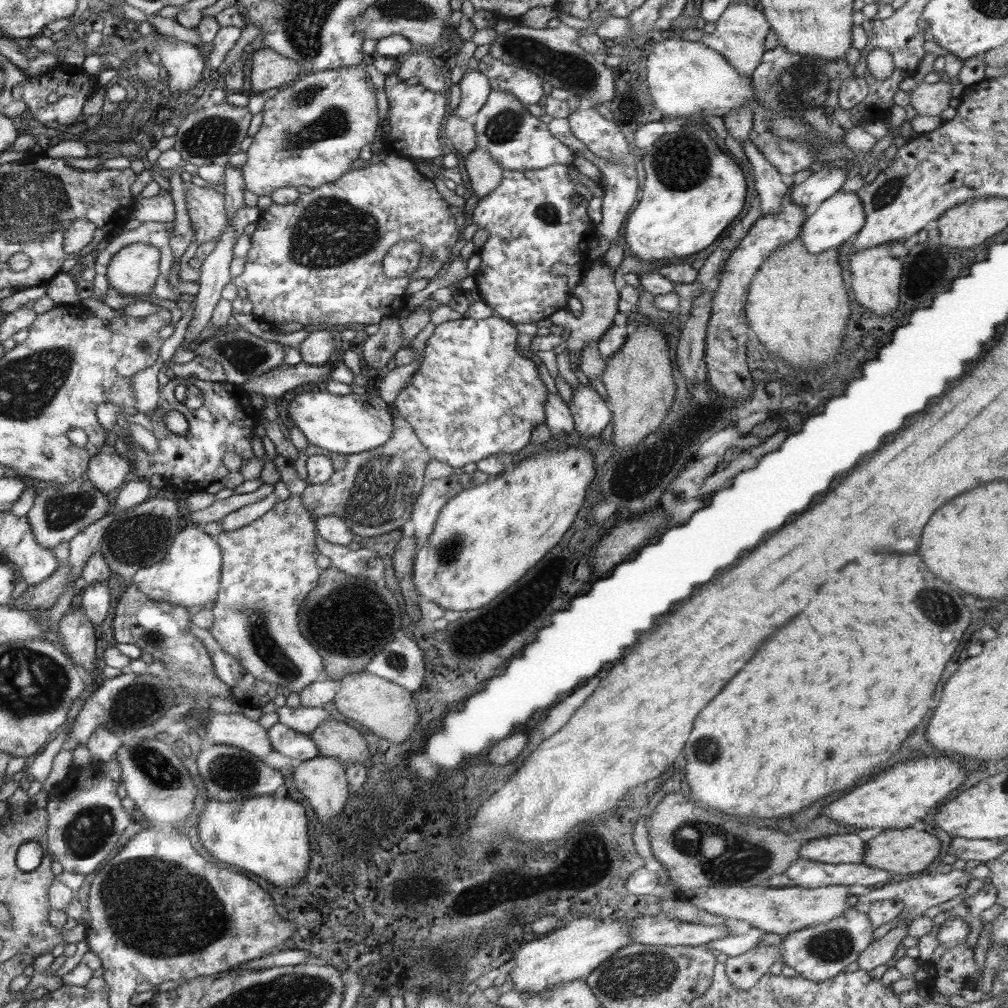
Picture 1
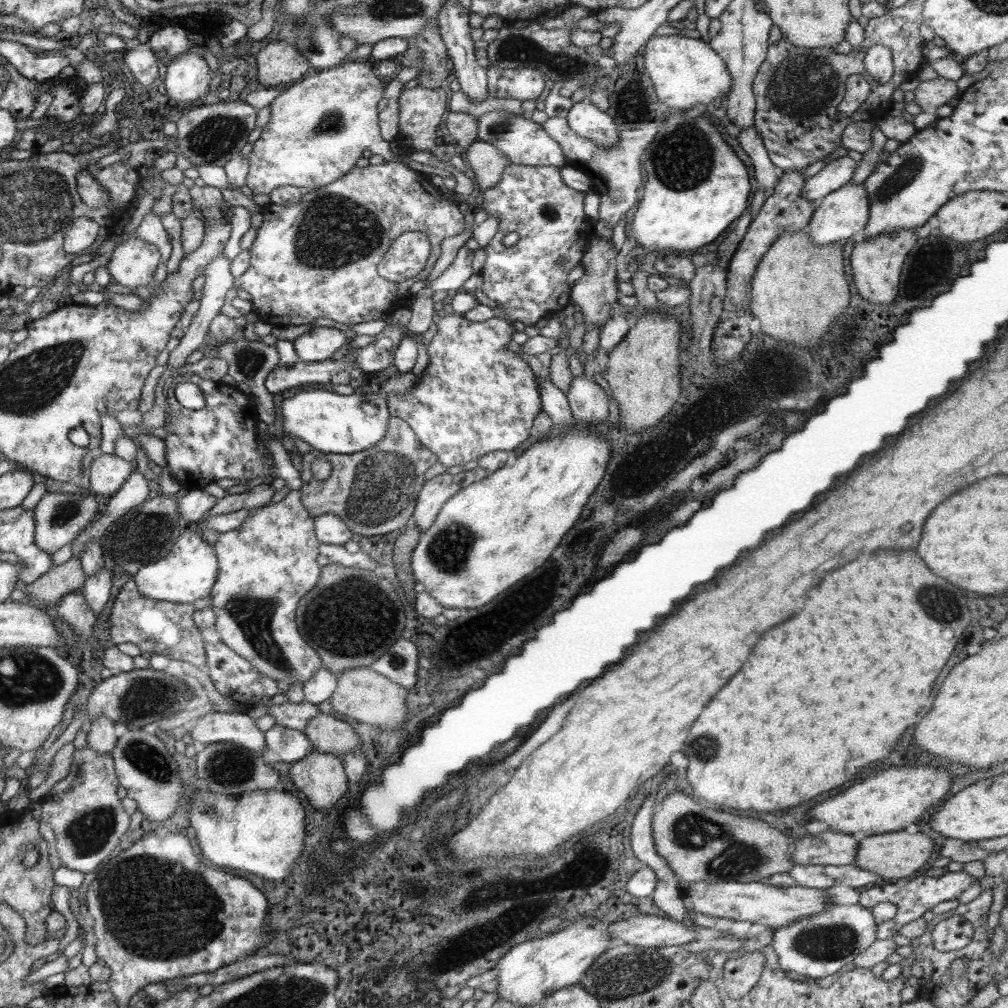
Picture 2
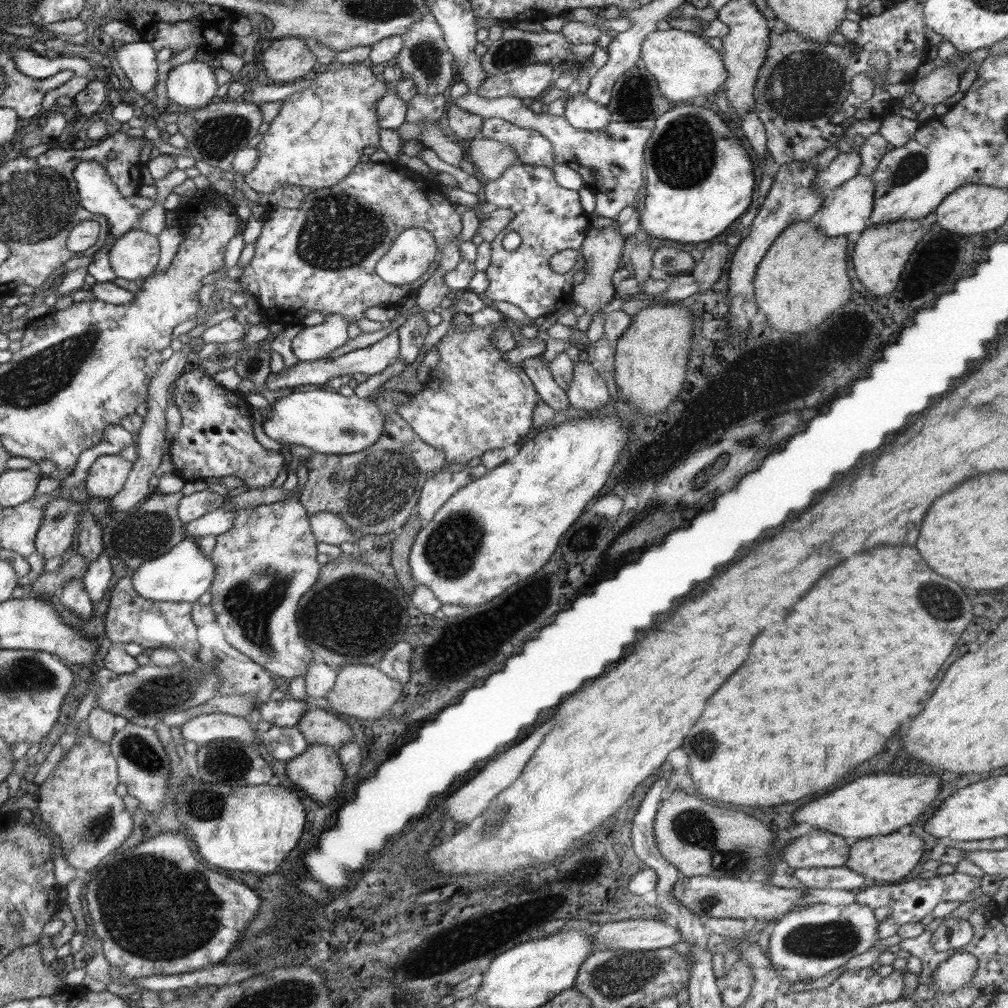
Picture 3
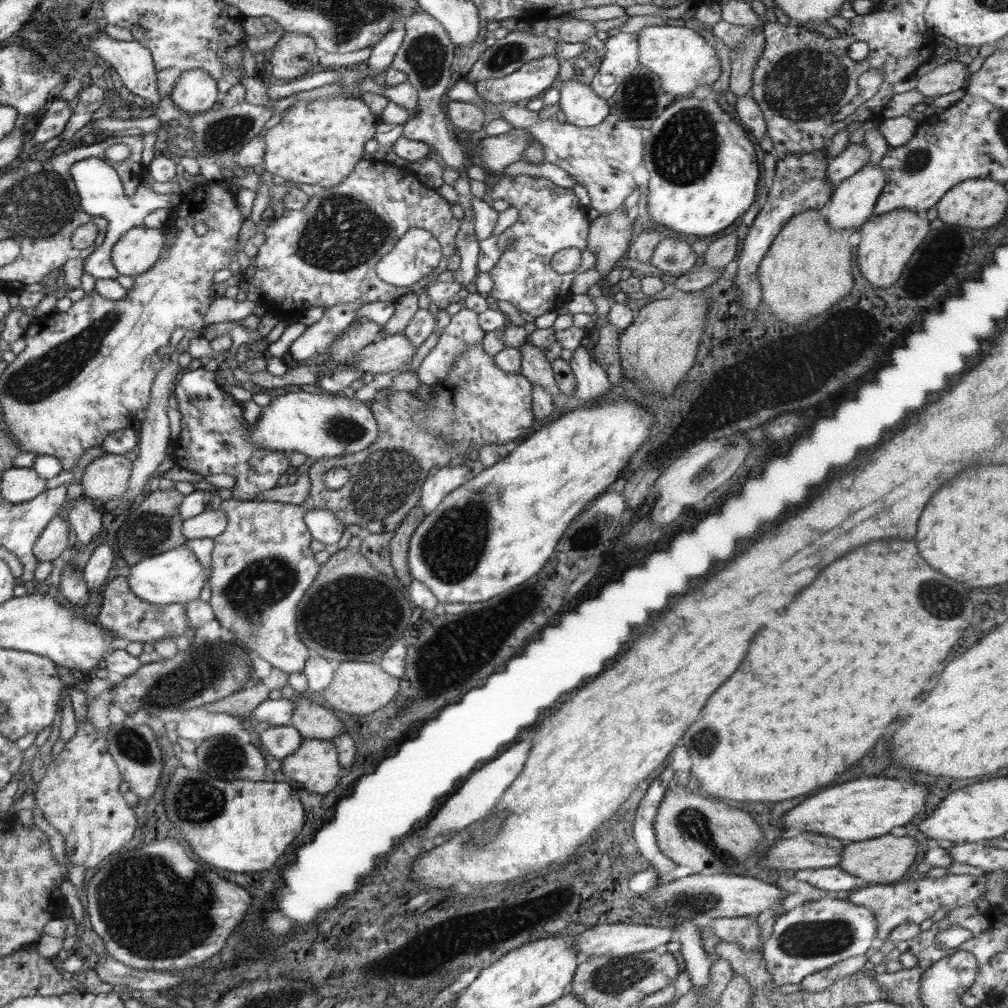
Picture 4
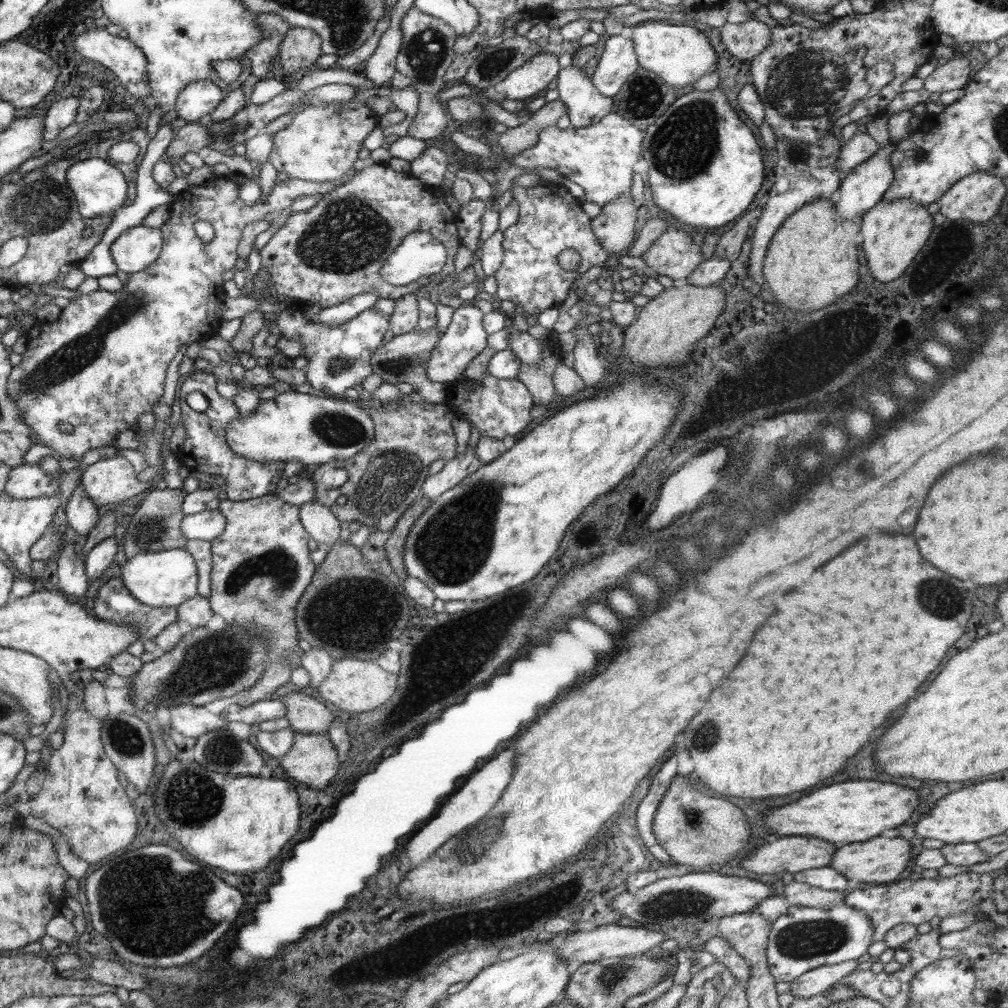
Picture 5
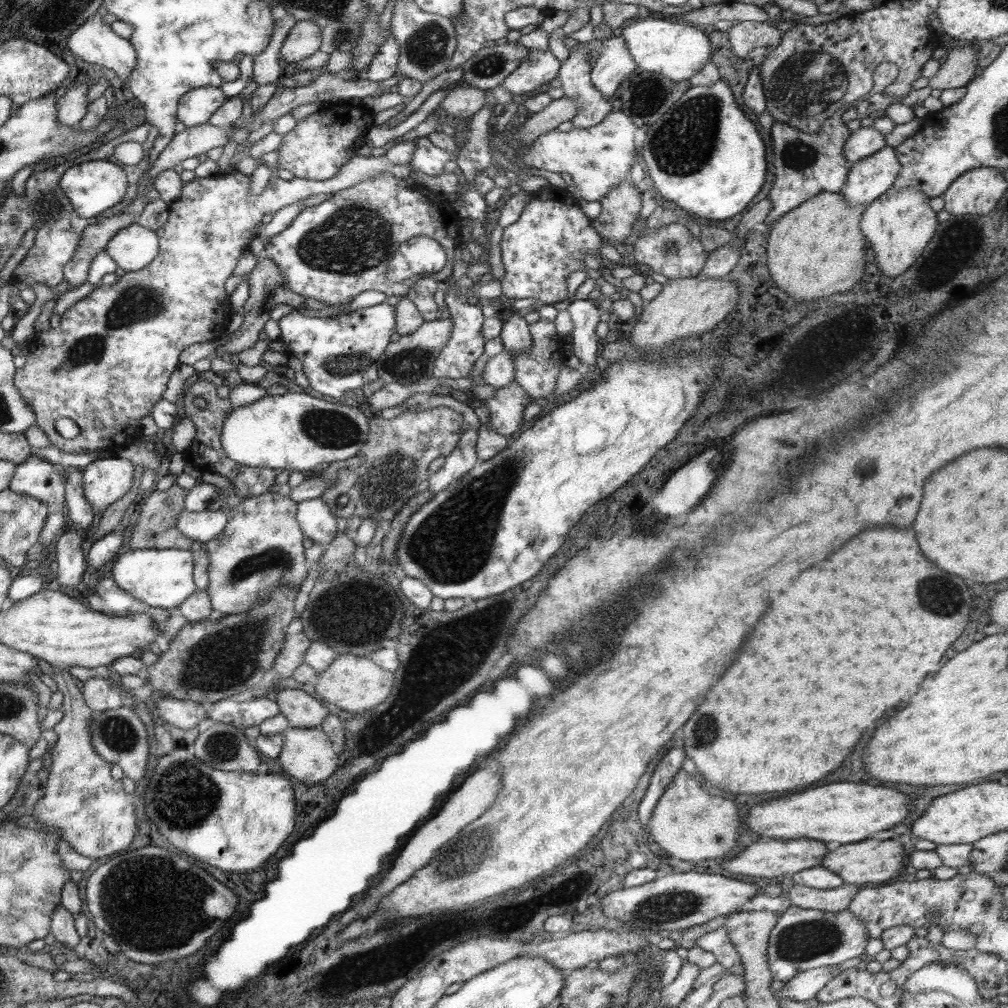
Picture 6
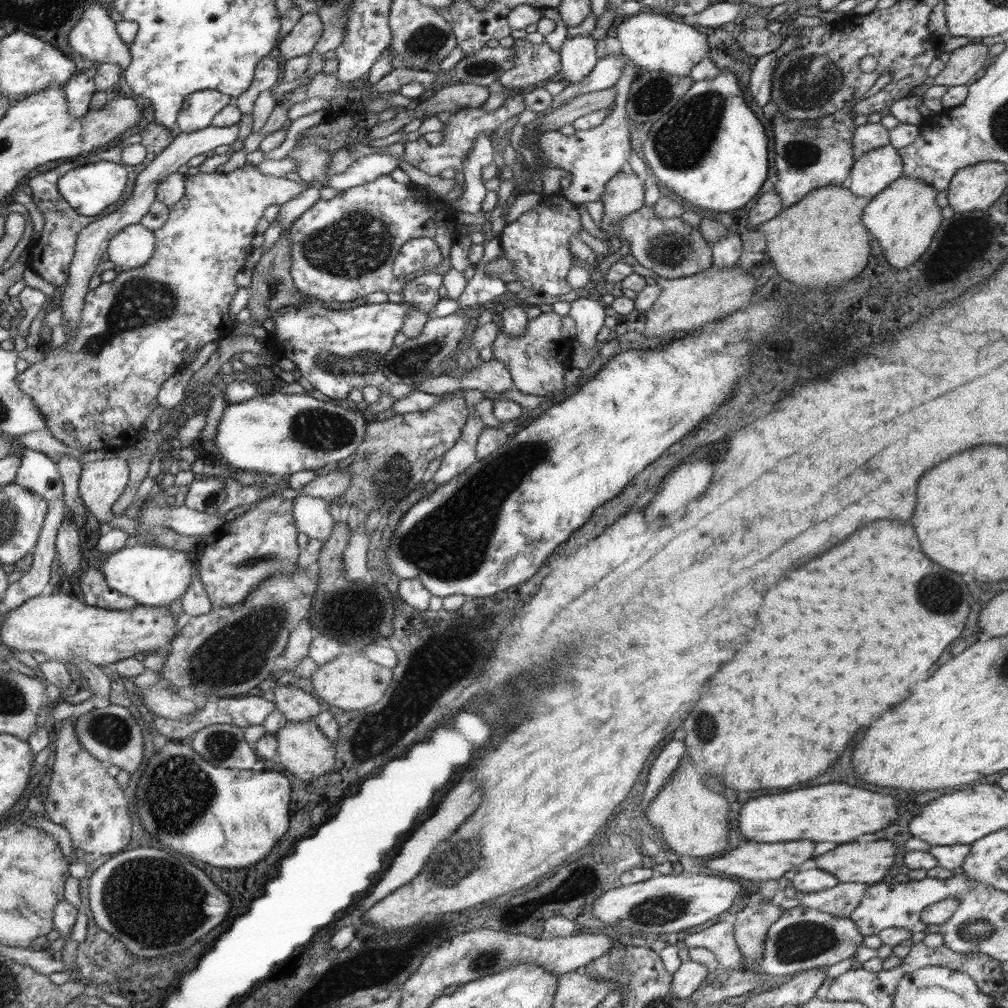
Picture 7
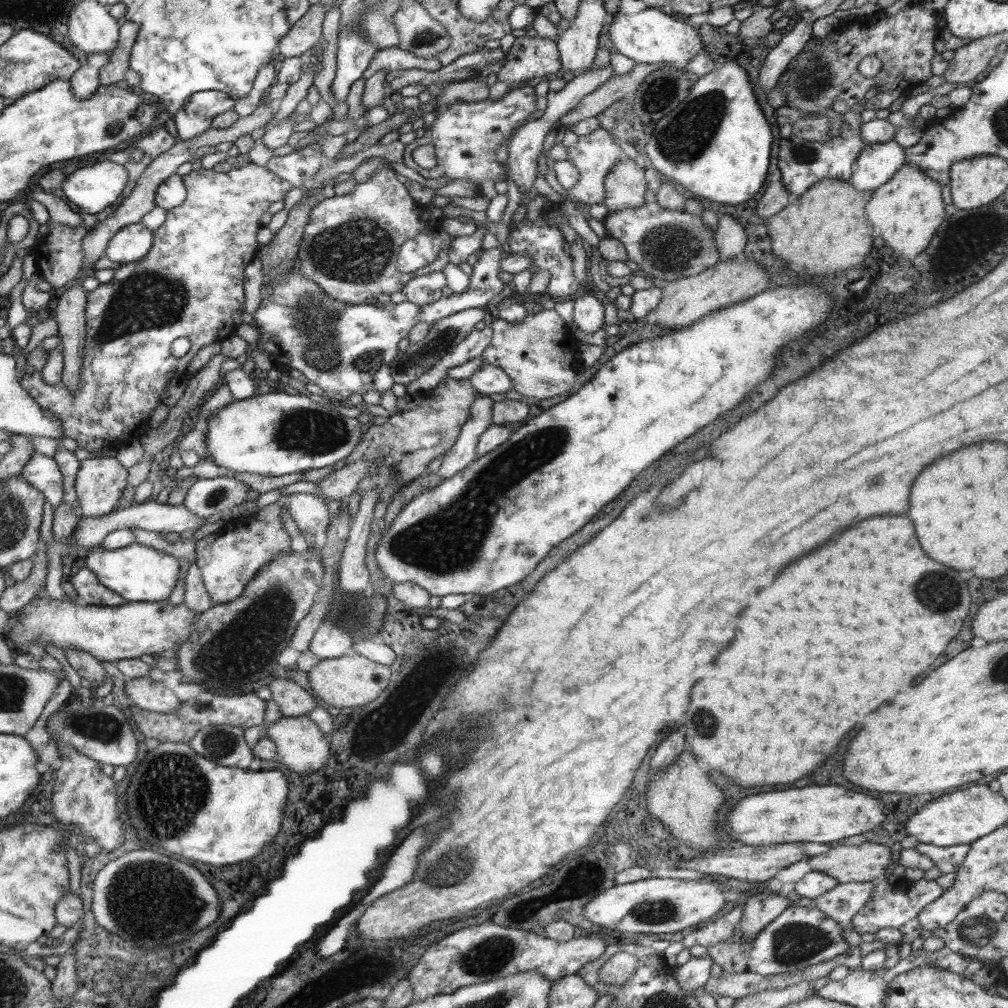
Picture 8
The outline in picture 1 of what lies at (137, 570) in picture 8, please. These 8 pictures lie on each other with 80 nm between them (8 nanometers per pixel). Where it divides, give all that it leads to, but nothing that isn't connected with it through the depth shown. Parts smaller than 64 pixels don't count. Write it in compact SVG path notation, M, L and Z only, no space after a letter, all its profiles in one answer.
M185 524L174 540L170 555L161 563L142 568L133 576L133 584L152 600L168 602L189 609L216 602L221 590L222 550L214 537L198 525Z

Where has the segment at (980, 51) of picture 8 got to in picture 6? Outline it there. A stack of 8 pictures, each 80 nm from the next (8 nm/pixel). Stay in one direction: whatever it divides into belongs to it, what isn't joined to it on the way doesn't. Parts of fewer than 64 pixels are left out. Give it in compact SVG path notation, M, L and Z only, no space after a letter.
M974 44L952 48L947 56L948 60L931 76L928 86L942 91L967 87L975 78L980 62L978 53L974 52Z

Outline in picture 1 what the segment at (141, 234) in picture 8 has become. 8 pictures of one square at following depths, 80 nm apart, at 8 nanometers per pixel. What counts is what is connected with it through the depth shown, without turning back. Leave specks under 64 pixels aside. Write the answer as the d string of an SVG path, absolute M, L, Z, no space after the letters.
M134 243L122 247L107 264L105 275L110 284L116 290L125 295L148 294L150 288L154 287L159 272L159 260L161 249L148 243Z

